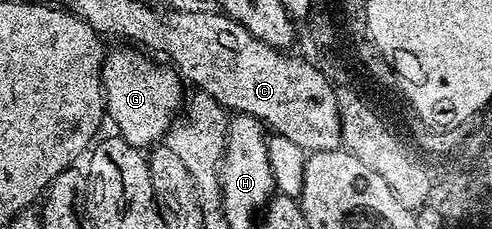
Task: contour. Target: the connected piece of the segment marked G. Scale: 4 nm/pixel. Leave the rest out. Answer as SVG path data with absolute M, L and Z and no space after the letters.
M127 48L131 50L113 50L110 49L105 55L105 62L101 65L101 89L105 92L105 108L107 111L108 121L114 122L117 125L116 133L124 140L127 144L136 146L138 148L152 148L162 141L166 137L169 131L169 127L172 125L175 118L177 118L179 111L183 106L183 97L181 98L181 86L183 87L183 79L180 74L177 73L176 69L172 65L164 64L165 66L156 66L153 62L148 62L144 58L142 51L137 48Z

